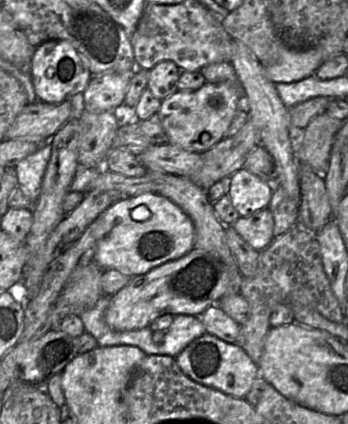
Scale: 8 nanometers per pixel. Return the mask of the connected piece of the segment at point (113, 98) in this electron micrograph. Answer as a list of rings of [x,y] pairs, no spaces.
[[[134,71],[95,75],[83,91],[83,108],[91,112],[113,111],[123,105]]]

